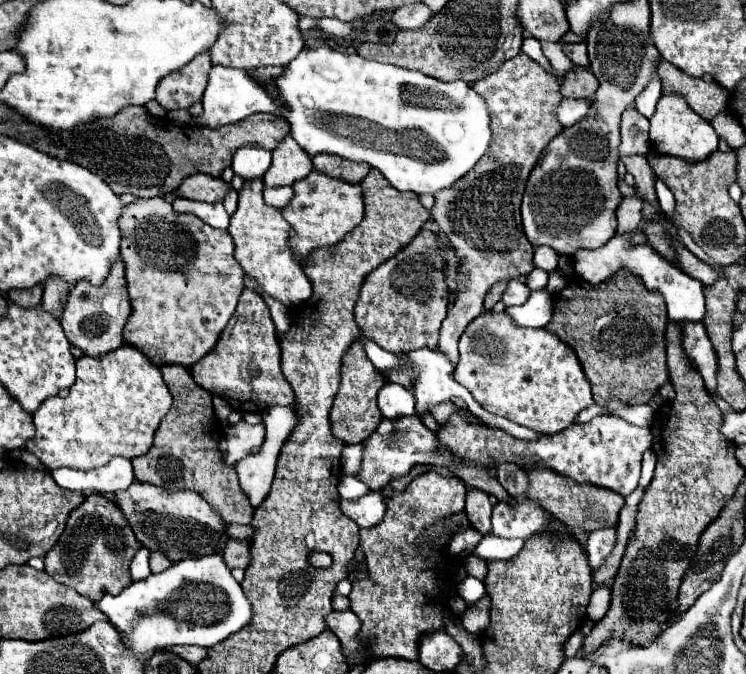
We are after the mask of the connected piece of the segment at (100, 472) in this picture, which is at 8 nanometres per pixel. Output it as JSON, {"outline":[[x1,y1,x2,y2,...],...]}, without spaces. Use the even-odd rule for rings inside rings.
{"outline":[[113,457,107,465,95,471,79,471,79,469,47,469,55,483,71,491,89,493,115,493,127,489,133,481,131,461,125,457]]}

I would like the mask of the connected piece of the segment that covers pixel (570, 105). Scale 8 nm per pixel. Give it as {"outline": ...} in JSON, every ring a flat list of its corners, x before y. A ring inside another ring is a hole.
{"outline":[[561,99,561,103,555,107,555,117,563,127,569,127,587,119,591,109,593,101,589,99]]}

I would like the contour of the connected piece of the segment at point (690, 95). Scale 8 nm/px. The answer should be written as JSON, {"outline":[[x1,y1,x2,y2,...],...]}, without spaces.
{"outline":[[667,61,659,63,657,73,663,83,663,93,669,93,669,91,681,93,689,103,689,107,695,113,699,113,703,119,709,121,713,115,727,111,729,91,719,87,715,81,691,77]]}

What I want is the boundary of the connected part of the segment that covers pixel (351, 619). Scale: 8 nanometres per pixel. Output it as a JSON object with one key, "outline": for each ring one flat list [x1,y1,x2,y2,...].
{"outline":[[331,611,325,617,325,623,327,629,331,629,339,637,345,657,353,657,359,649,359,641,355,637,361,627,361,621,357,619,357,615,353,611]]}

